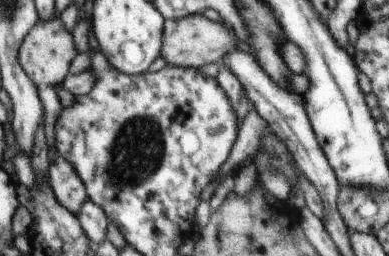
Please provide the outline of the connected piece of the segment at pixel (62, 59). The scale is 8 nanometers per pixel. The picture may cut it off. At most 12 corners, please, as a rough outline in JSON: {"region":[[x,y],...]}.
{"region":[[57,17],[38,21],[19,60],[39,89],[63,83],[79,54]]}

